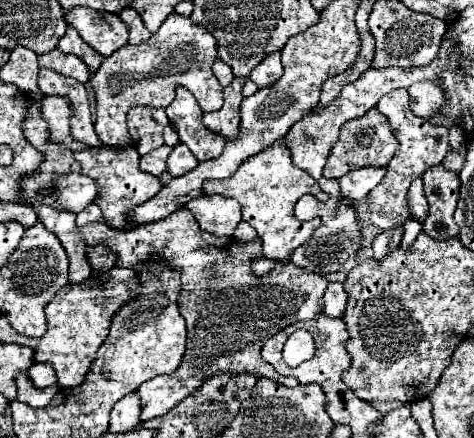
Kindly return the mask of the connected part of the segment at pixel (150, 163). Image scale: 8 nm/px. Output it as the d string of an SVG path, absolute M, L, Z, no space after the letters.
M164 144L164 146L160 146L158 150L142 156L142 158L140 158L140 168L142 168L142 172L148 172L148 174L152 174L152 176L160 176L160 174L166 170L166 158L170 156L170 152L172 152L172 148Z

